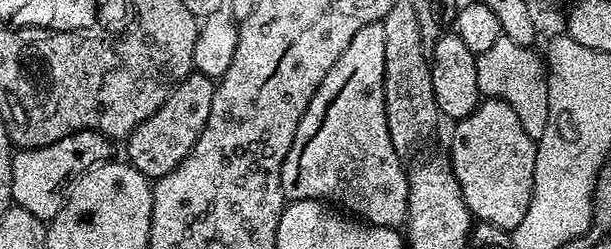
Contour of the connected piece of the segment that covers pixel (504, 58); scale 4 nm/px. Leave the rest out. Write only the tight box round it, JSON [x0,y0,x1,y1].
[477,37,548,141]

